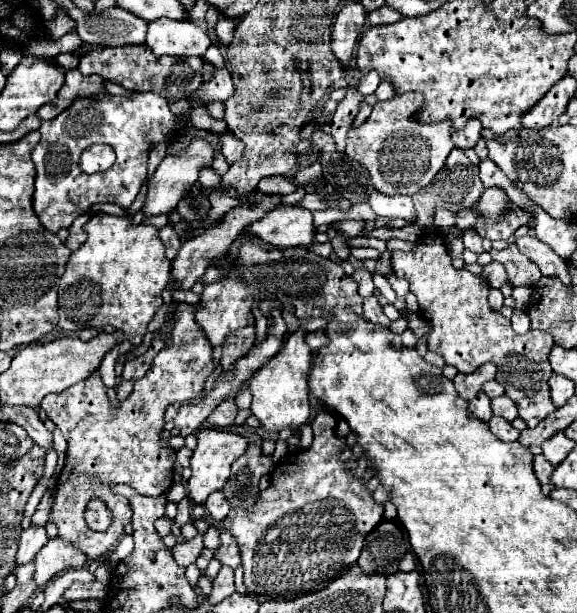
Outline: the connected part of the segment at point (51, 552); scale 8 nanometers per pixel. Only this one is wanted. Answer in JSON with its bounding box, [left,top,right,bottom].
[35,537,87,587]

